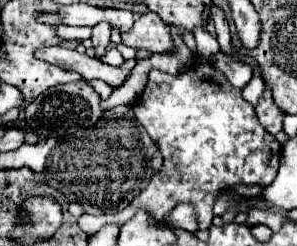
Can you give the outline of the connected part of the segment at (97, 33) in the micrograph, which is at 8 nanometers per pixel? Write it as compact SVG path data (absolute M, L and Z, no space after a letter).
M100 22L100 24L96 24L92 28L92 38L90 40L92 40L94 48L96 48L96 56L106 54L104 48L110 44L110 32L112 32L112 28L106 28L106 22Z

